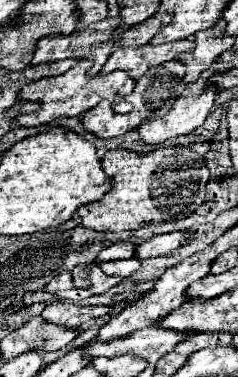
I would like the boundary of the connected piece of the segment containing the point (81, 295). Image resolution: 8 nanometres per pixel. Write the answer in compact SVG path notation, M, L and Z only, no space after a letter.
M61 273L61 275L57 275L57 277L45 287L45 291L53 293L53 295L57 295L57 297L61 297L61 299L69 299L69 301L81 301L81 299L85 299L85 297L91 295L87 289L75 287L75 283L73 283L73 279L71 279L71 273Z

